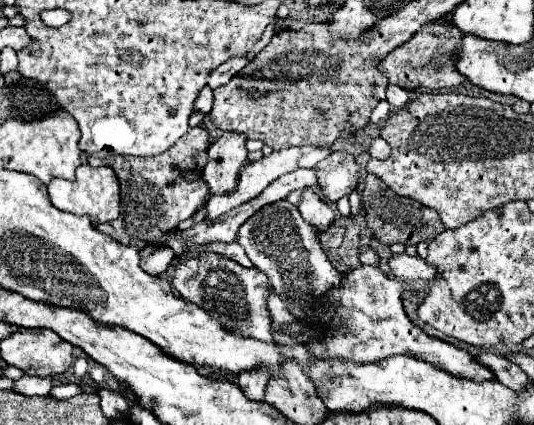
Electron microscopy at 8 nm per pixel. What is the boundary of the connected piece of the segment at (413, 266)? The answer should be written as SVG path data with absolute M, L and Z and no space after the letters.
M400 254L400 256L392 256L388 260L390 268L392 268L392 274L400 280L424 280L424 282L430 282L434 278L438 278L440 270L430 266L426 260L422 260L420 256L406 256L406 254Z

